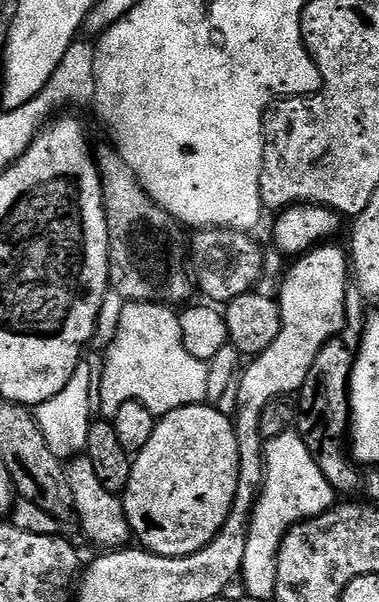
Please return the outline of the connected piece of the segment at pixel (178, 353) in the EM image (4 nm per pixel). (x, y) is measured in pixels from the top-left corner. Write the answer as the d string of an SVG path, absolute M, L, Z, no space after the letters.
M129 302L124 307L125 309L122 310L121 317L117 320L117 333L114 334L113 341L110 342L109 349L105 352L105 365L101 368L100 415L105 418L112 418L124 403L131 402L132 400L136 403L141 403L157 418L164 416L167 412L174 412L192 404L206 403L205 395L207 394L207 370L209 369L209 365L206 361L195 358L192 354L187 354L187 346L183 346L183 330L179 330L178 313L172 307L163 304L135 304Z

